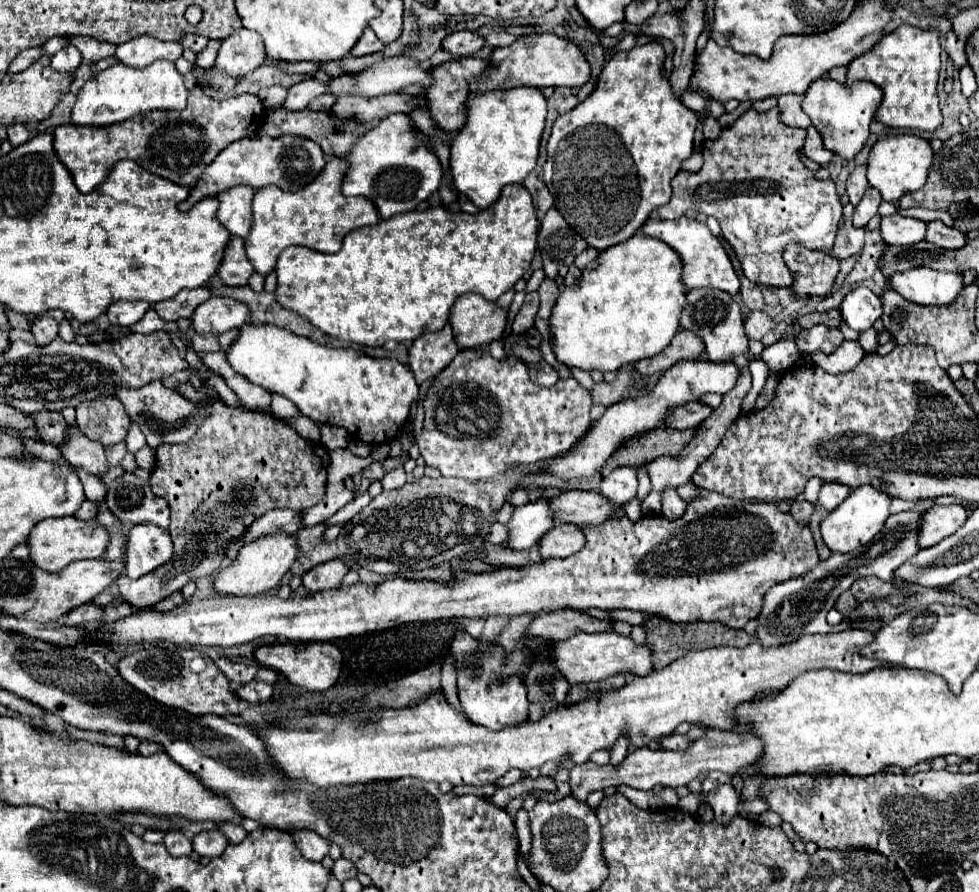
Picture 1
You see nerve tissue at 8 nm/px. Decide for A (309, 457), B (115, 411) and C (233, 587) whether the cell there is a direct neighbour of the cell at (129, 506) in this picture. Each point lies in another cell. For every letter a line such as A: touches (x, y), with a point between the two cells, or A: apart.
A: touches (165, 500)
B: apart
C: apart

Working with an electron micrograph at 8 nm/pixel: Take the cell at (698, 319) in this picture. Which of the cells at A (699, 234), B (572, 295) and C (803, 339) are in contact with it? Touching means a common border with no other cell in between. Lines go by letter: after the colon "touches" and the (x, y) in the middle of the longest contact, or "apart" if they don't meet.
A: touches (711, 287)
B: touches (682, 308)
C: apart

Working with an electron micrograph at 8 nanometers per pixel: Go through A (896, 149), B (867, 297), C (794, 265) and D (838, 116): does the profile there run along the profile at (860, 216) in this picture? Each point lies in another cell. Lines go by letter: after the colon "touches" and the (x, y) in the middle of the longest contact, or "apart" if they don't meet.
A: touches (877, 190)
B: apart
C: apart
D: apart

